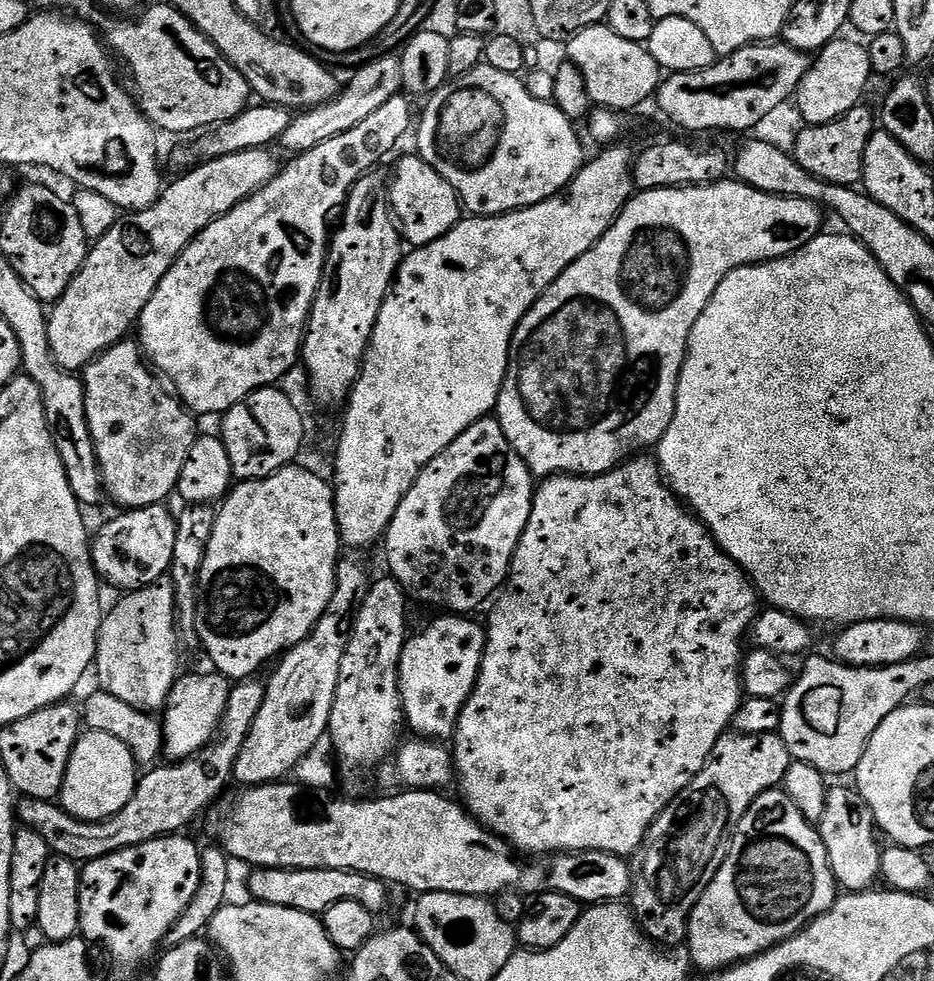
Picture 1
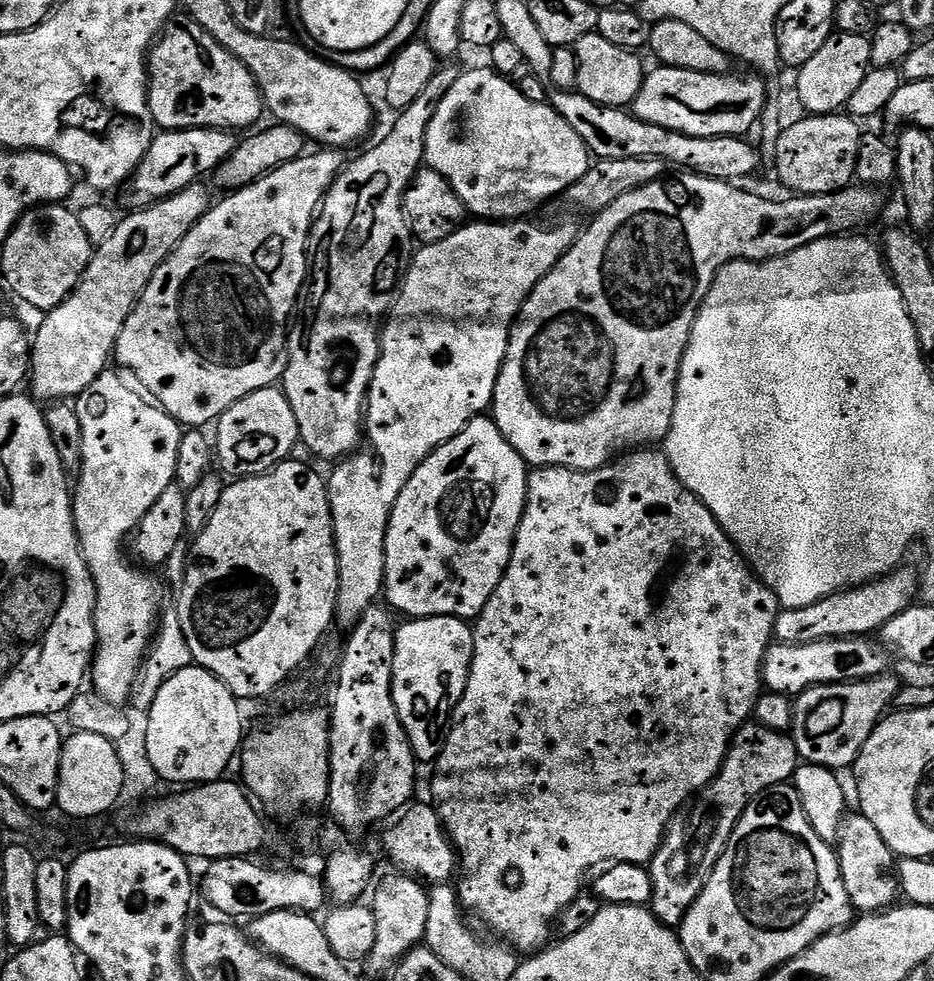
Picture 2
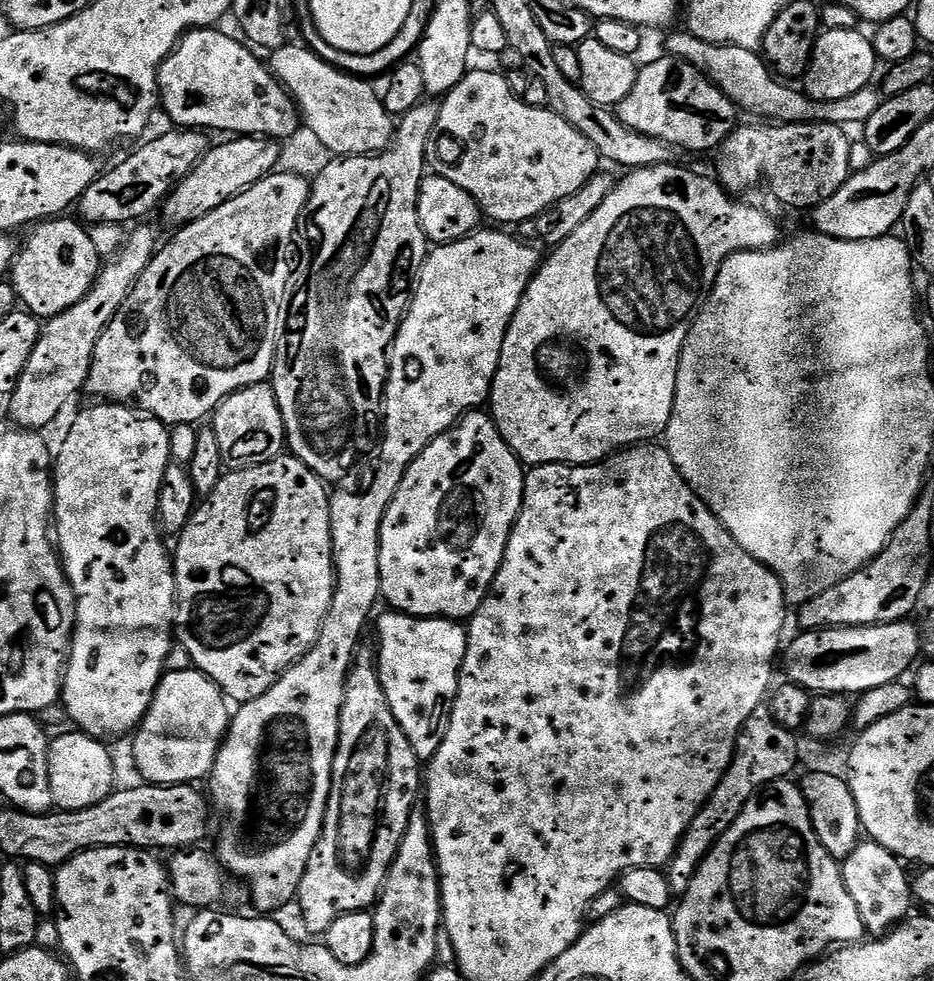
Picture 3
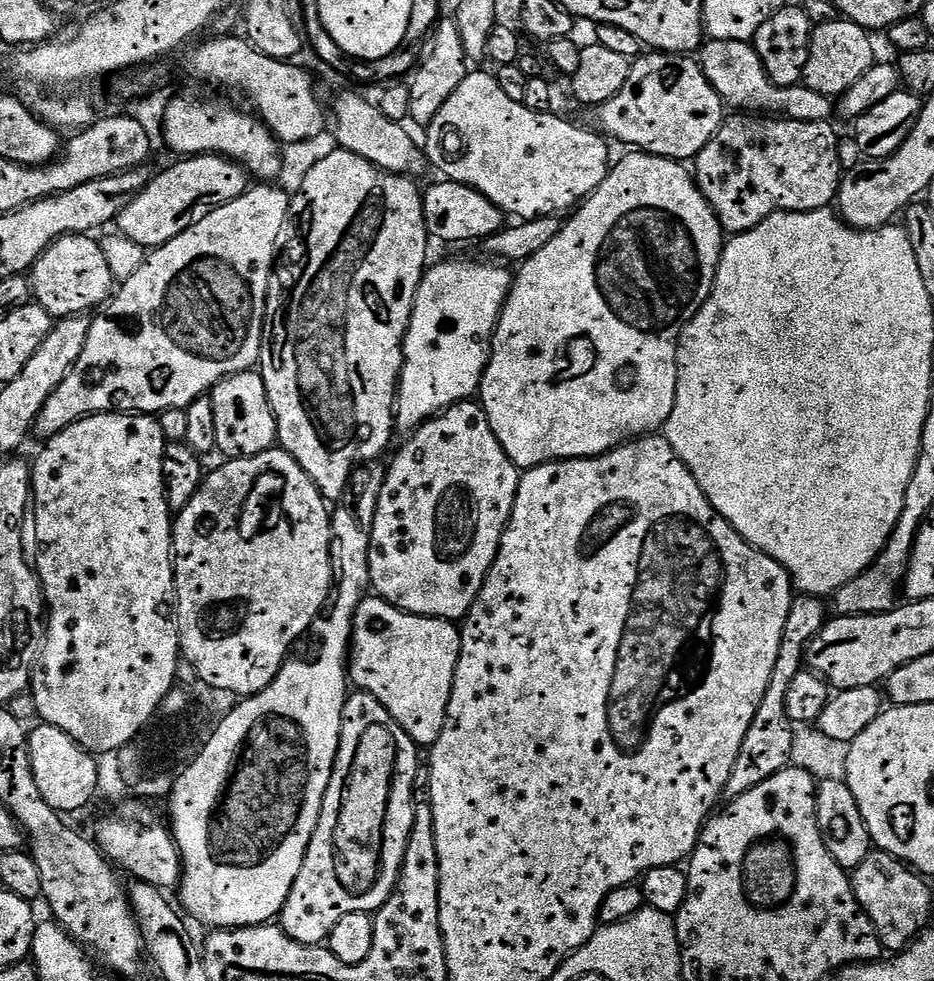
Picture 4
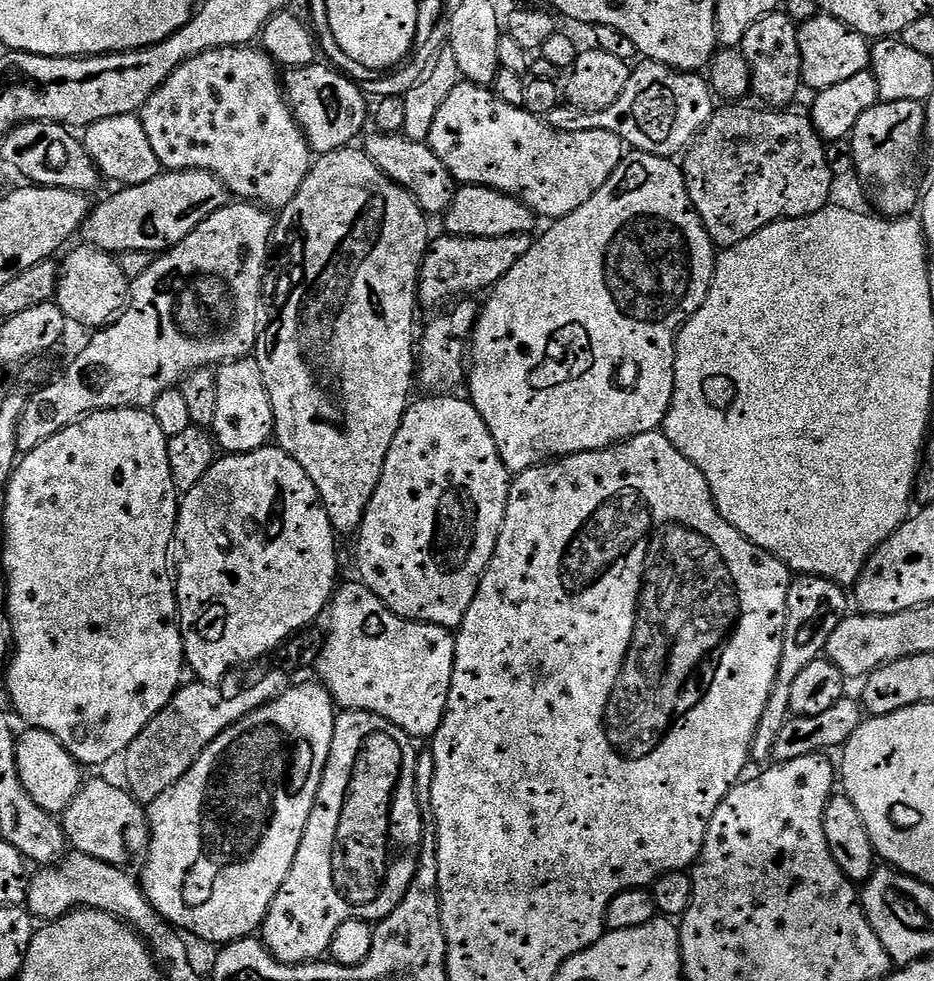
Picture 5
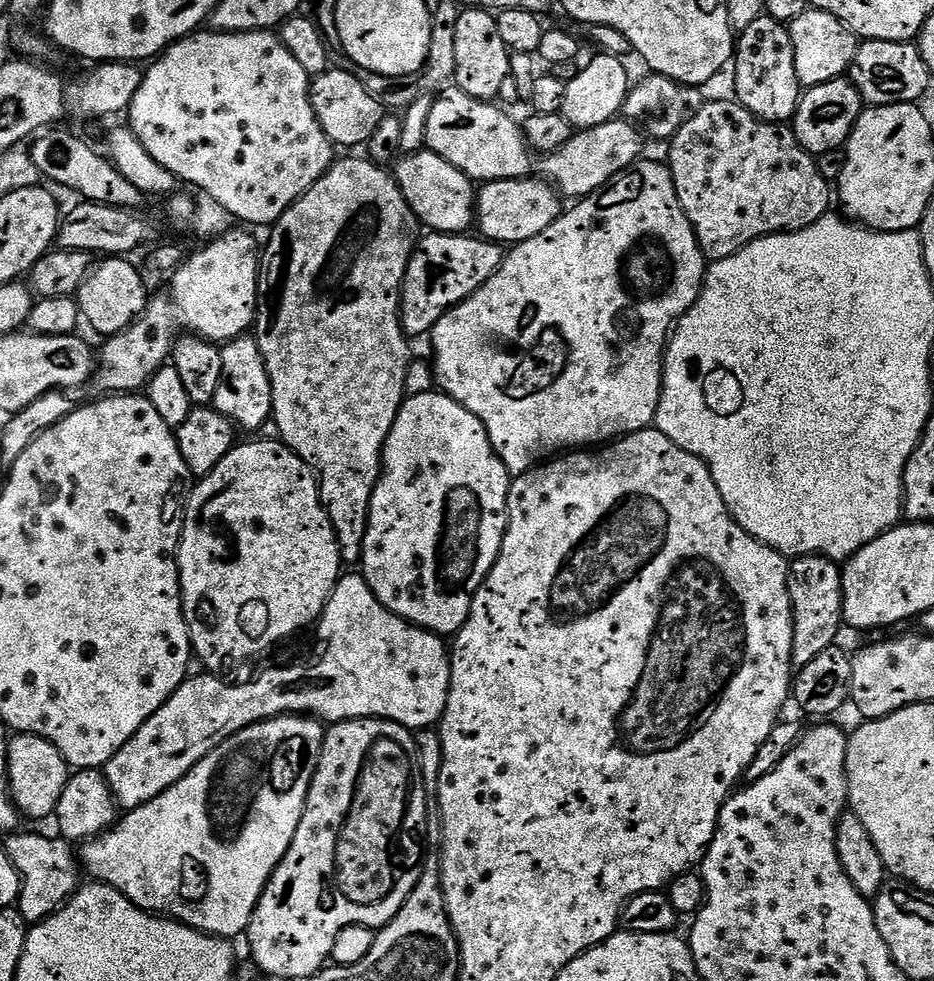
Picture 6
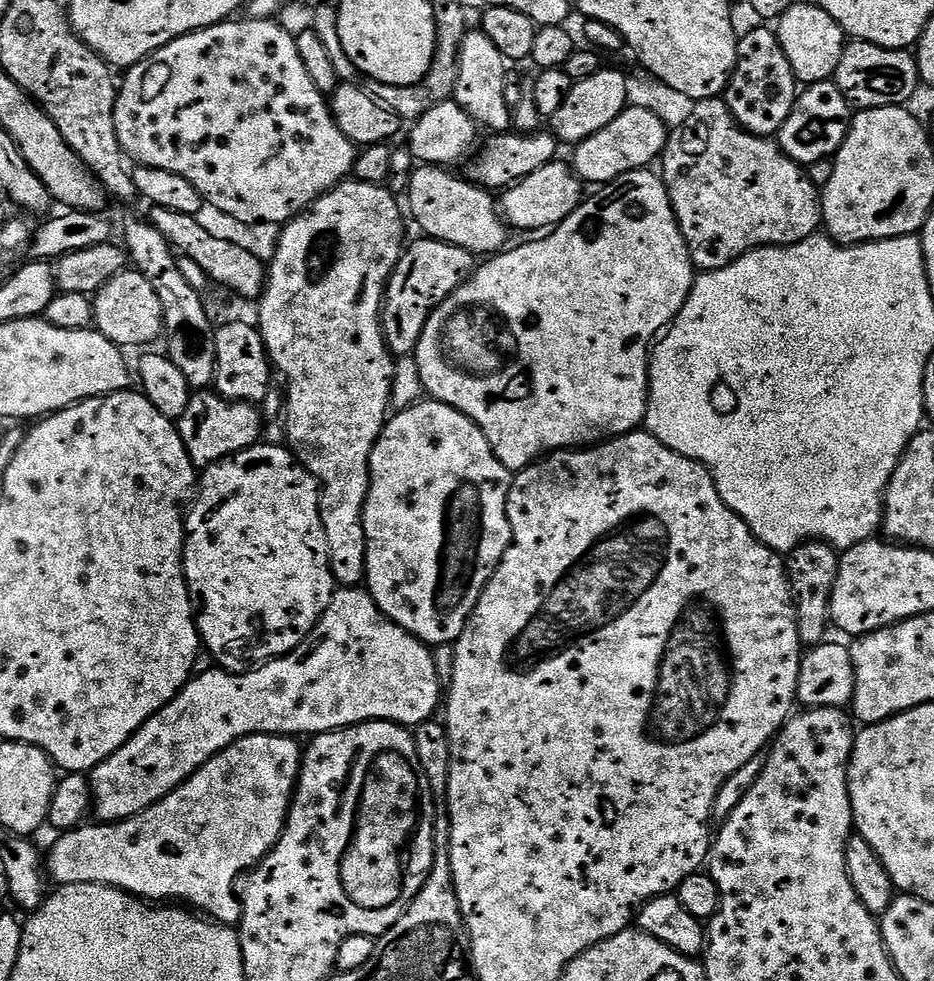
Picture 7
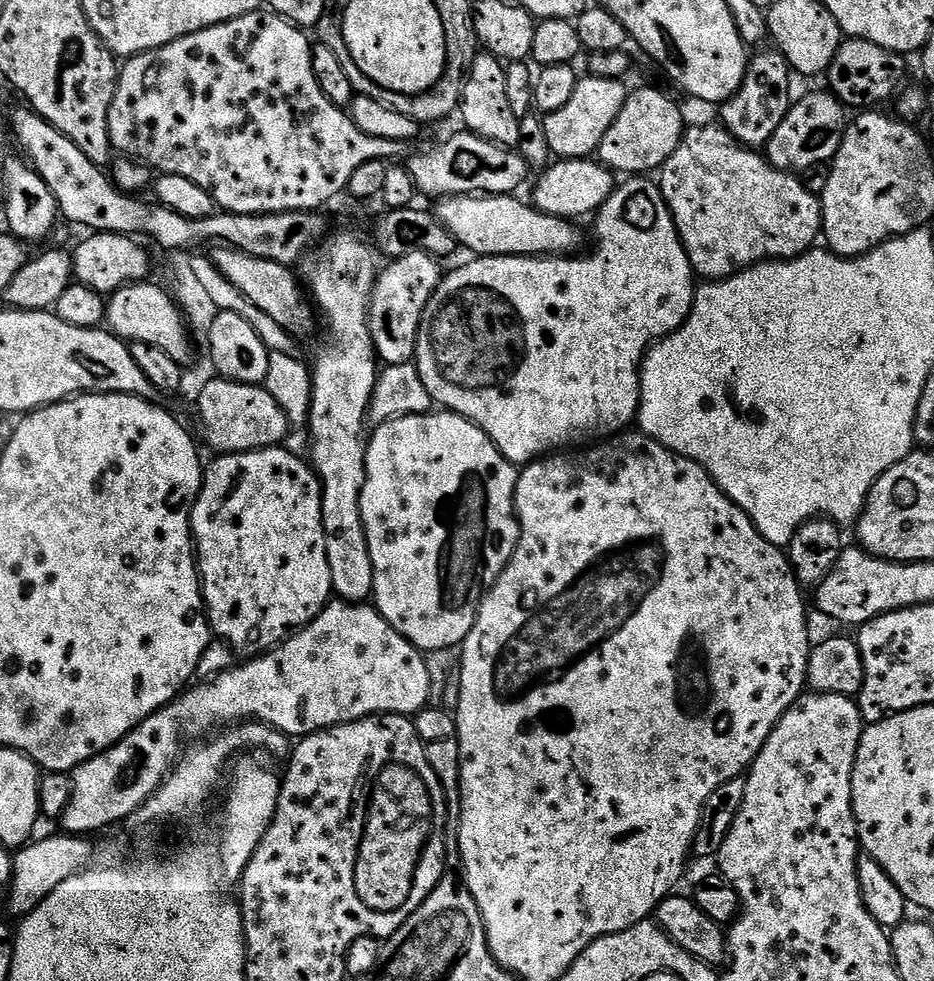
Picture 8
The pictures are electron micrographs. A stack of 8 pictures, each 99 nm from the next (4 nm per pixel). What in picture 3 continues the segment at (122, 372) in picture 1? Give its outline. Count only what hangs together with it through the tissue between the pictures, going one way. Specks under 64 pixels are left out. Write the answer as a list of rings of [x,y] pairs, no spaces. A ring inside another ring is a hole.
[[[96,402],[93,404],[96,404],[93,408],[77,414],[72,429],[65,434],[64,441],[60,444],[60,453],[58,451],[55,453],[52,469],[54,543],[60,553],[60,563],[64,565],[64,573],[67,574],[70,586],[76,595],[76,624],[72,627],[72,644],[68,647],[68,659],[64,665],[62,703],[68,712],[69,721],[79,731],[87,736],[93,736],[96,740],[112,742],[119,737],[127,737],[146,715],[152,702],[153,692],[166,673],[167,656],[174,647],[176,569],[169,545],[168,548],[164,545],[165,537],[158,523],[160,487],[170,463],[170,438],[168,437],[169,429],[160,420],[151,414],[141,414],[127,403]]]

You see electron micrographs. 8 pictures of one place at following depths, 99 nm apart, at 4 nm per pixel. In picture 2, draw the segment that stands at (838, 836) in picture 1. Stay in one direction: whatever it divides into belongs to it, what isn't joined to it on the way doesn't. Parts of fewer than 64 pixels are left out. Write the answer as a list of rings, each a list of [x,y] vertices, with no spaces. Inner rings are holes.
[[[863,814],[855,815],[849,815],[840,825],[838,855],[842,882],[857,913],[883,912],[895,901],[892,899],[900,892],[898,860],[882,838],[882,834],[878,834],[874,822],[870,822]]]

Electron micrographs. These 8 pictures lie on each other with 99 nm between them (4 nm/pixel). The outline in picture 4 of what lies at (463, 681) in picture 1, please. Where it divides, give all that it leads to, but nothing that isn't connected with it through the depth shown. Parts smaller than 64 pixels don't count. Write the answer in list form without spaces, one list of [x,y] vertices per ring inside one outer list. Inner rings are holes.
[[[375,594],[365,595],[352,619],[352,643],[346,671],[359,691],[374,694],[382,706],[406,730],[417,746],[438,742],[442,726],[448,717],[448,703],[454,686],[454,674],[460,657],[460,628],[451,620],[436,620],[432,616],[412,616],[409,612],[387,604]]]

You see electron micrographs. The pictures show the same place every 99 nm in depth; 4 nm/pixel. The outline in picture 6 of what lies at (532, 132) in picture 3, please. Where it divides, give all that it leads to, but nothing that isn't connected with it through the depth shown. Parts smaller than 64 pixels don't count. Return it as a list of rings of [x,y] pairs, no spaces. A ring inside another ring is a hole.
[[[445,87],[435,97],[426,122],[424,143],[427,151],[446,158],[450,166],[462,170],[474,182],[531,177],[534,156],[524,139],[524,129],[503,111],[507,112],[495,103],[470,98],[470,94],[460,88]],[[617,118],[602,126],[577,131],[557,152],[547,153],[540,164],[539,175],[555,186],[565,197],[583,198],[616,179],[616,175],[641,159],[642,132],[630,120]]]

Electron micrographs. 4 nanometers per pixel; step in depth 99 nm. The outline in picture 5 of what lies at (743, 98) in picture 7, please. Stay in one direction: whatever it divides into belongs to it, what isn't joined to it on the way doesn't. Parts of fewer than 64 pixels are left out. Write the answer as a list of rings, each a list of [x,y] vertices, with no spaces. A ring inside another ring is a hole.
[[[777,10],[766,14],[762,18],[758,18],[758,22],[754,22],[754,26],[750,26],[750,30],[746,30],[746,34],[742,38],[742,42],[738,46],[739,51],[744,53],[746,58],[746,66],[750,66],[750,89],[751,95],[757,96],[761,105],[767,106],[772,110],[784,110],[796,100],[796,95],[802,92],[802,46],[798,46],[798,34],[800,29],[796,21],[788,17],[787,11]]]

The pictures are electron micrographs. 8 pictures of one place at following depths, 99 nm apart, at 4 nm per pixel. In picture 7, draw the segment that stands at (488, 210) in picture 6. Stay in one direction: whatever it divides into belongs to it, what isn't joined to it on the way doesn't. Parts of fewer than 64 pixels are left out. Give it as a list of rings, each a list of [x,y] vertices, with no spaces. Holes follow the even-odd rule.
[[[553,162],[542,166],[512,187],[503,189],[502,215],[513,229],[521,228],[524,232],[532,232],[535,228],[551,230],[566,218],[570,218],[570,214],[574,214],[576,207],[585,199],[585,185],[576,175],[571,163],[560,163]]]

